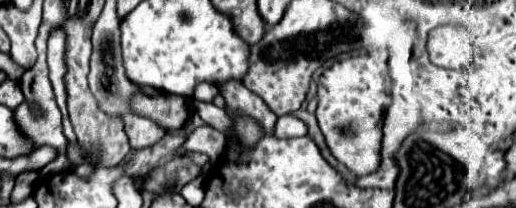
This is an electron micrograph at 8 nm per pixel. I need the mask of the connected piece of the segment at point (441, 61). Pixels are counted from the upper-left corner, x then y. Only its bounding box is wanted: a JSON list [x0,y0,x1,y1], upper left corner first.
[429,24,473,68]

